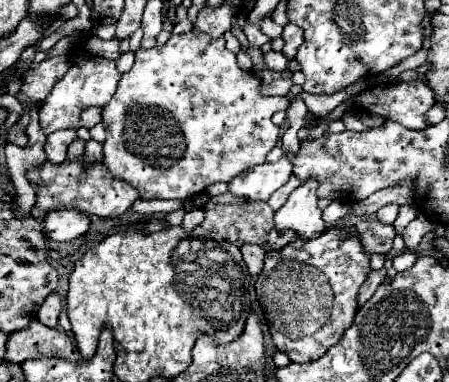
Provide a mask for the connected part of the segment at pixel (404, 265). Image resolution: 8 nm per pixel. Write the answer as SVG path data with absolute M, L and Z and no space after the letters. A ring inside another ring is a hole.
M401 252L399 256L393 258L393 268L397 272L403 272L403 270L409 270L417 260L417 254L415 252Z

